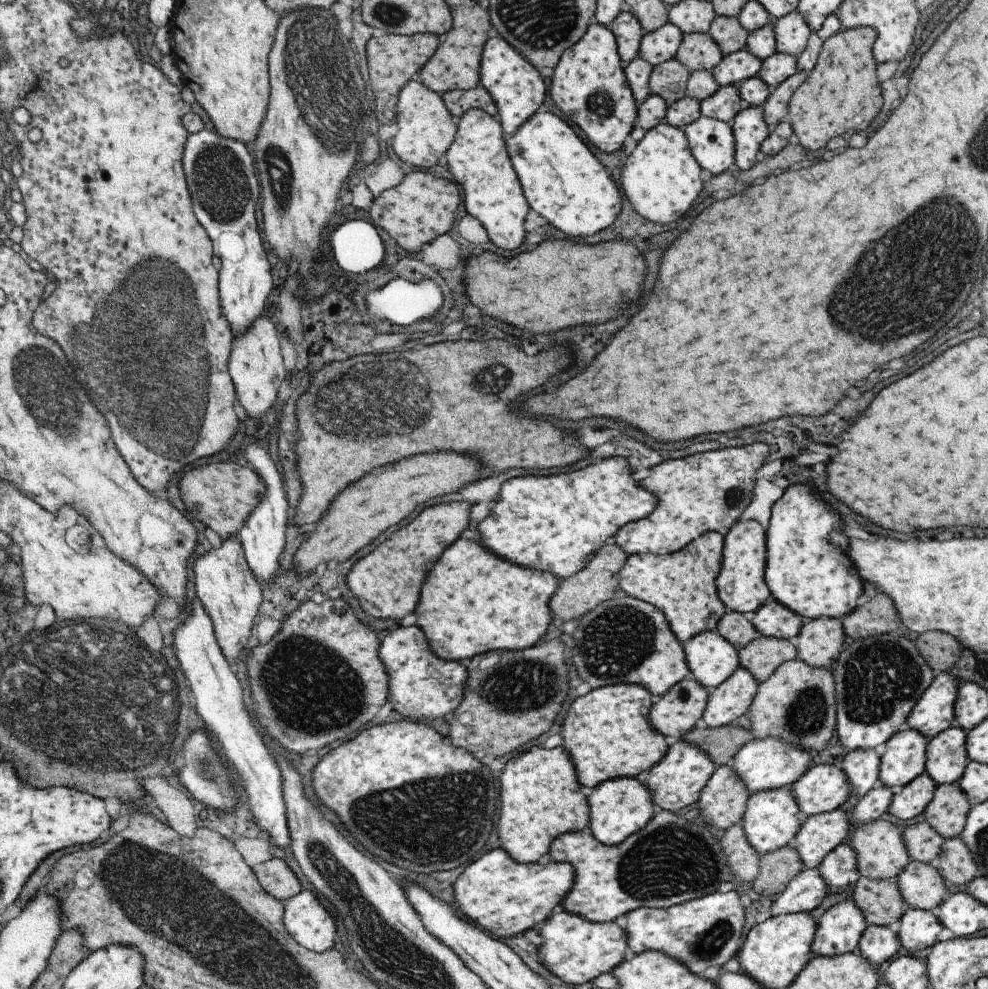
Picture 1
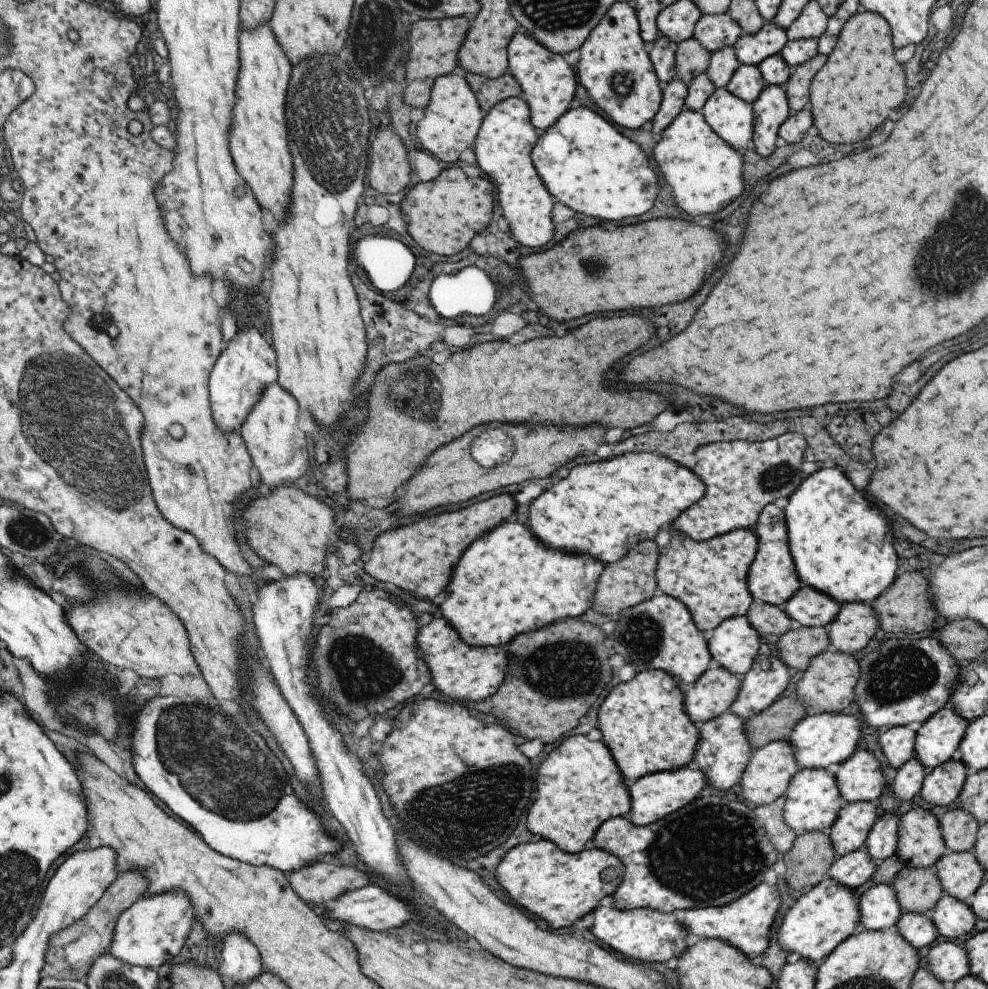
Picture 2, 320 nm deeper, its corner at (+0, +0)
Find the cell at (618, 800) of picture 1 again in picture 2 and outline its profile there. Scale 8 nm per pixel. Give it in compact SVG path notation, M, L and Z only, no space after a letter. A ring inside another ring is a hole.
M691 765L673 769L670 771L659 771L651 773L627 786L630 802L631 820L635 826L645 826L655 822L657 819L666 817L678 808L684 807L692 800L709 791L706 776L696 767Z

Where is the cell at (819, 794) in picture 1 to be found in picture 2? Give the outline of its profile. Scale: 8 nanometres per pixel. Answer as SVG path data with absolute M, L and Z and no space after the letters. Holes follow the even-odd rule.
M865 749L855 750L832 770L844 804L857 801L876 802L883 788L889 786L885 783L879 761Z

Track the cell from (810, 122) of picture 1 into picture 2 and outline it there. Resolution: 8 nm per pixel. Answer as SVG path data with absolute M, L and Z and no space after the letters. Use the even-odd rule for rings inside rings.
M871 11L856 12L839 31L835 48L813 75L808 104L812 124L831 144L857 144L877 128L905 98L905 76L893 60L892 36L885 19Z

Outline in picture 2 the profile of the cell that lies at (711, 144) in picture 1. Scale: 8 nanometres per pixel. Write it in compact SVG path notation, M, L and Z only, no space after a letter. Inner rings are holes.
M725 87L715 88L699 111L714 134L730 147L739 150L752 139L752 103L737 98Z

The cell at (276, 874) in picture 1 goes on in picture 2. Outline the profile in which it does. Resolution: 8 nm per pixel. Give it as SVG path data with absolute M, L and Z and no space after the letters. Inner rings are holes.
M324 859L293 871L287 880L301 900L315 905L335 900L347 891L371 885L370 875L354 865Z

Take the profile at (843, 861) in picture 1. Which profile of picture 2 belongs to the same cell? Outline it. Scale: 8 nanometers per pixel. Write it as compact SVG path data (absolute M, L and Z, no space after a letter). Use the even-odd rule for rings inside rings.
M885 812L874 822L871 830L867 833L865 842L868 855L879 864L883 859L894 854L897 848L897 827L899 816L893 812Z

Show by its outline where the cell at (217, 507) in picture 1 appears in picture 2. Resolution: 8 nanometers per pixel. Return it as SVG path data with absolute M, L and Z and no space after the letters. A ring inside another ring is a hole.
M278 486L273 489L267 498L257 498L251 502L243 512L247 530L245 536L248 545L269 564L280 568L282 572L289 575L314 574L325 568L325 554L331 546L330 539L336 534L334 512L330 506L325 505L315 497L310 497L300 490L289 486Z

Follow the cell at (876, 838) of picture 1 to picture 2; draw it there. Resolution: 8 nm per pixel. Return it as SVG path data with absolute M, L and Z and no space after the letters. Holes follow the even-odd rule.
M916 807L899 816L897 848L894 854L903 866L927 868L946 852L938 819Z

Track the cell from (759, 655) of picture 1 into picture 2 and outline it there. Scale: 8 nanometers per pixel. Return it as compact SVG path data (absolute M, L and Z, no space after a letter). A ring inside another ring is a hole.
M794 625L779 636L776 648L779 660L792 672L803 672L816 654L830 650L827 628Z

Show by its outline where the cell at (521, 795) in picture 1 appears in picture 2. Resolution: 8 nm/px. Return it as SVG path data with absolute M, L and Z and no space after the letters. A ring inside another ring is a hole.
M585 735L565 738L547 754L536 772L537 796L528 809L526 827L562 851L576 853L588 848L601 824L630 811L628 784L624 784L609 749L601 739L591 741Z

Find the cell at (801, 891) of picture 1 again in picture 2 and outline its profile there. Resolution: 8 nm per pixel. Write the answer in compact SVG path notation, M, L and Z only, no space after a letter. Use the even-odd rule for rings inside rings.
M866 846L837 857L827 869L826 876L851 890L867 882L878 864L868 855Z

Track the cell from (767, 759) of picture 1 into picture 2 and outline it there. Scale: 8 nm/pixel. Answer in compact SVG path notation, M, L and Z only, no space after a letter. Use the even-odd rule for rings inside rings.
M807 714L795 724L787 742L794 752L794 759L799 768L832 769L855 752L854 748L859 742L863 726L853 714Z

